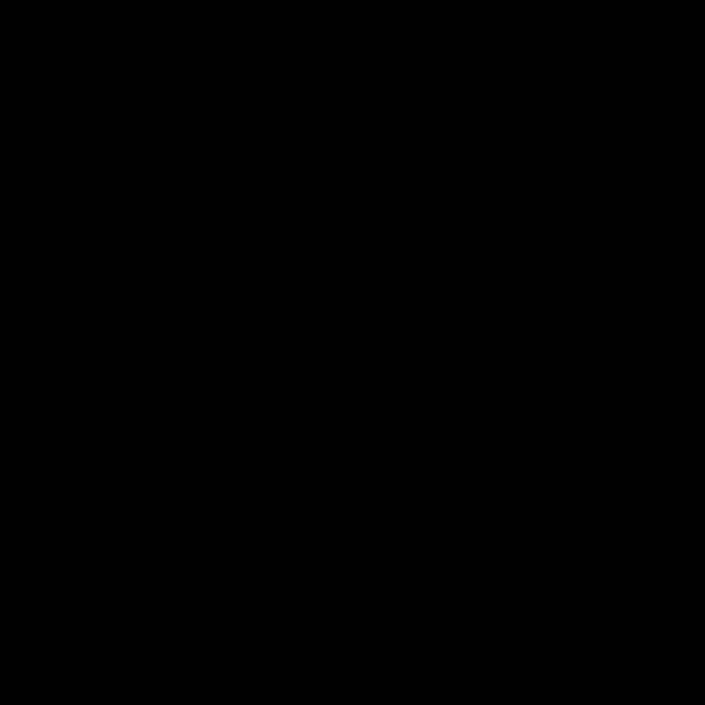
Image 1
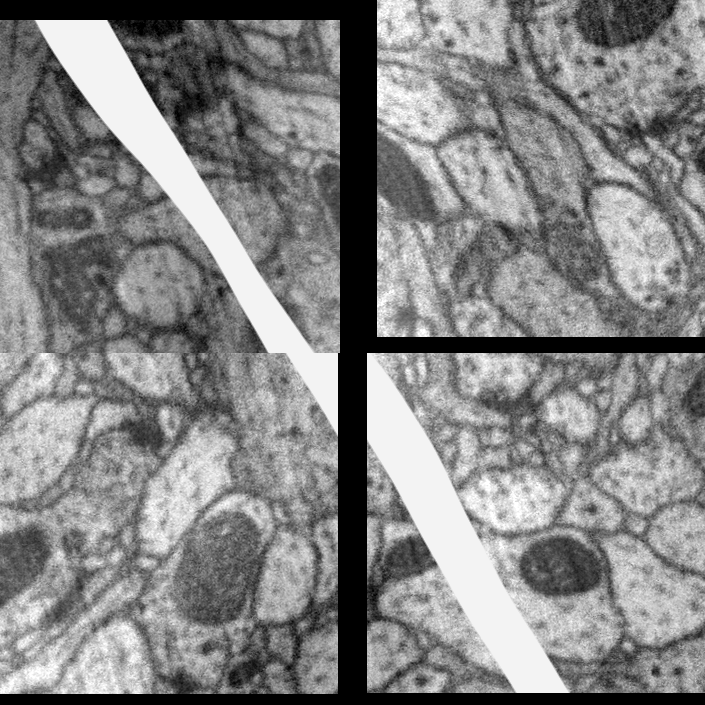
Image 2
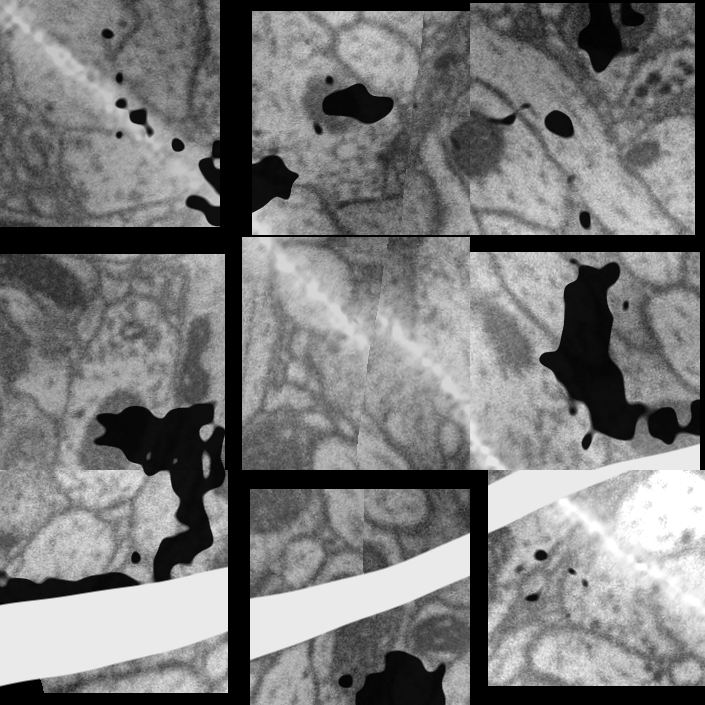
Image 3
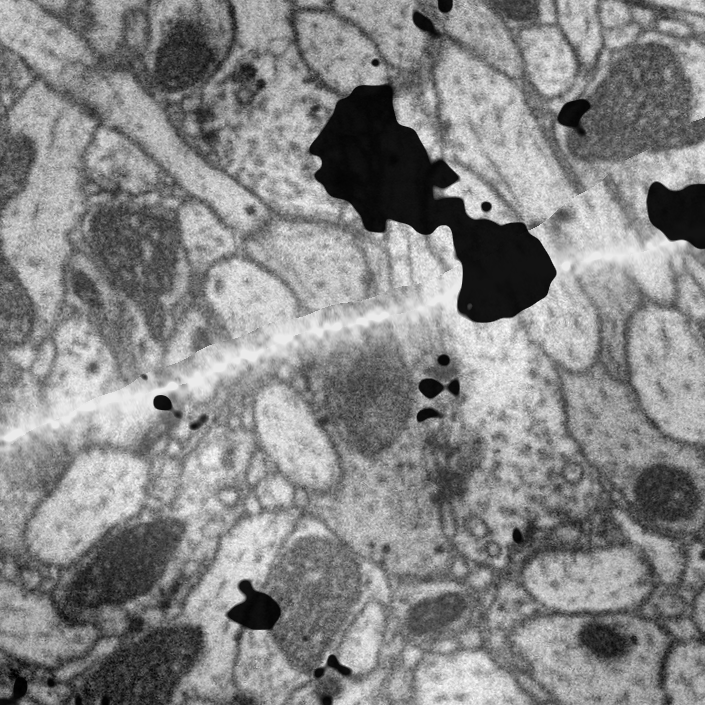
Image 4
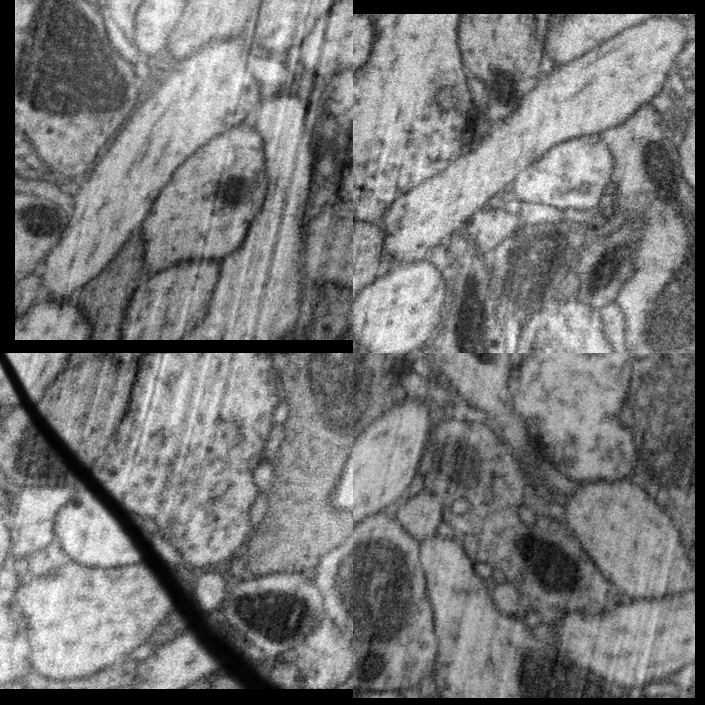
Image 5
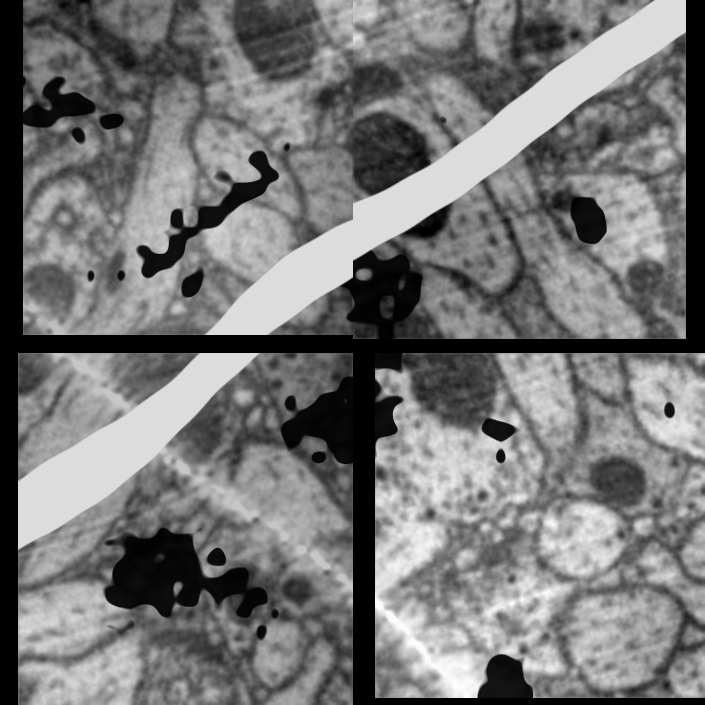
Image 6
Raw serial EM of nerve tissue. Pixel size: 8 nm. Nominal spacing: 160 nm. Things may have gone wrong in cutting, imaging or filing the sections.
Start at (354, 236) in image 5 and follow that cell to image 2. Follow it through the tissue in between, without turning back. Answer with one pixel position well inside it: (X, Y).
(243, 217)

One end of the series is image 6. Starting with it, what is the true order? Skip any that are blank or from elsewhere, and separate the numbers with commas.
6, 3, 5, 4, 2

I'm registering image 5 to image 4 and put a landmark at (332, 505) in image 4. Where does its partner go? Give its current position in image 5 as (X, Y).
(365, 504)

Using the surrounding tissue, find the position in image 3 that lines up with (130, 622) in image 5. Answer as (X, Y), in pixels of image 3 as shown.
(655, 631)

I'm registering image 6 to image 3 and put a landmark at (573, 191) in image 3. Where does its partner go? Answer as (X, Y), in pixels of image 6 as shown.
(498, 236)

